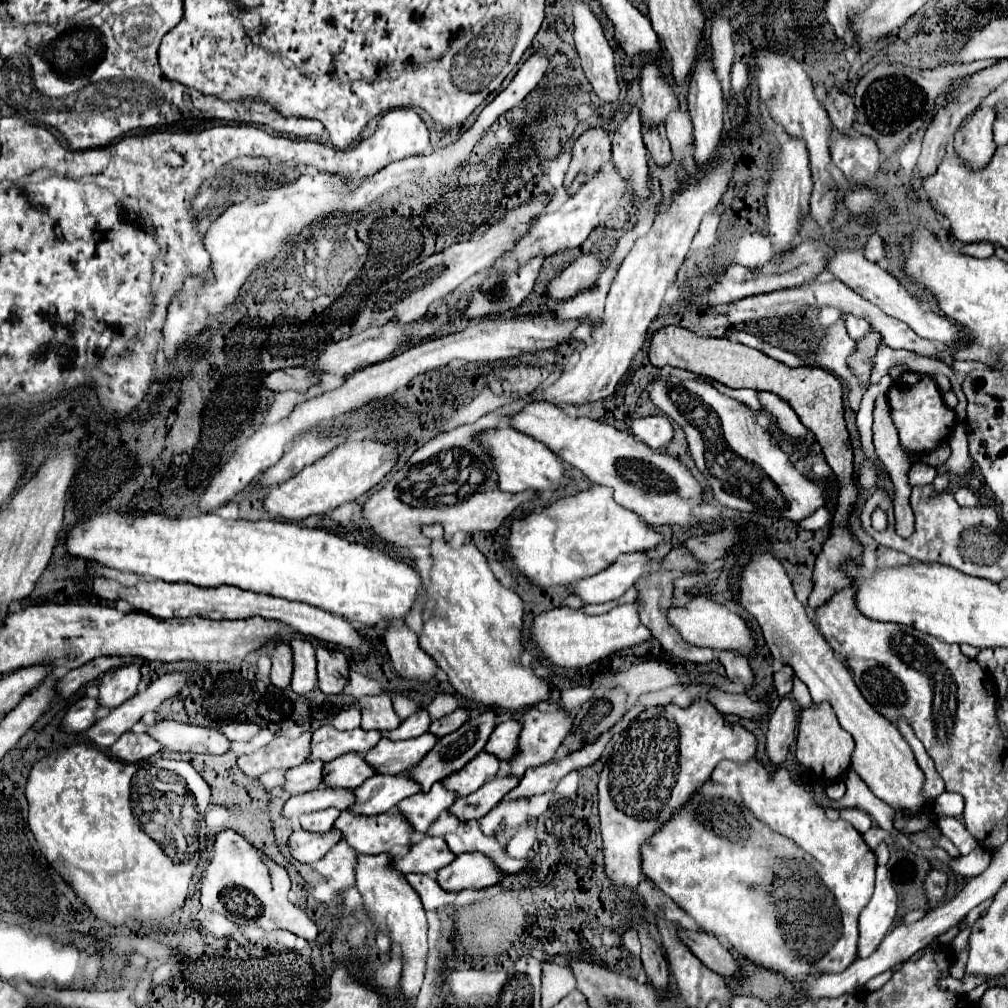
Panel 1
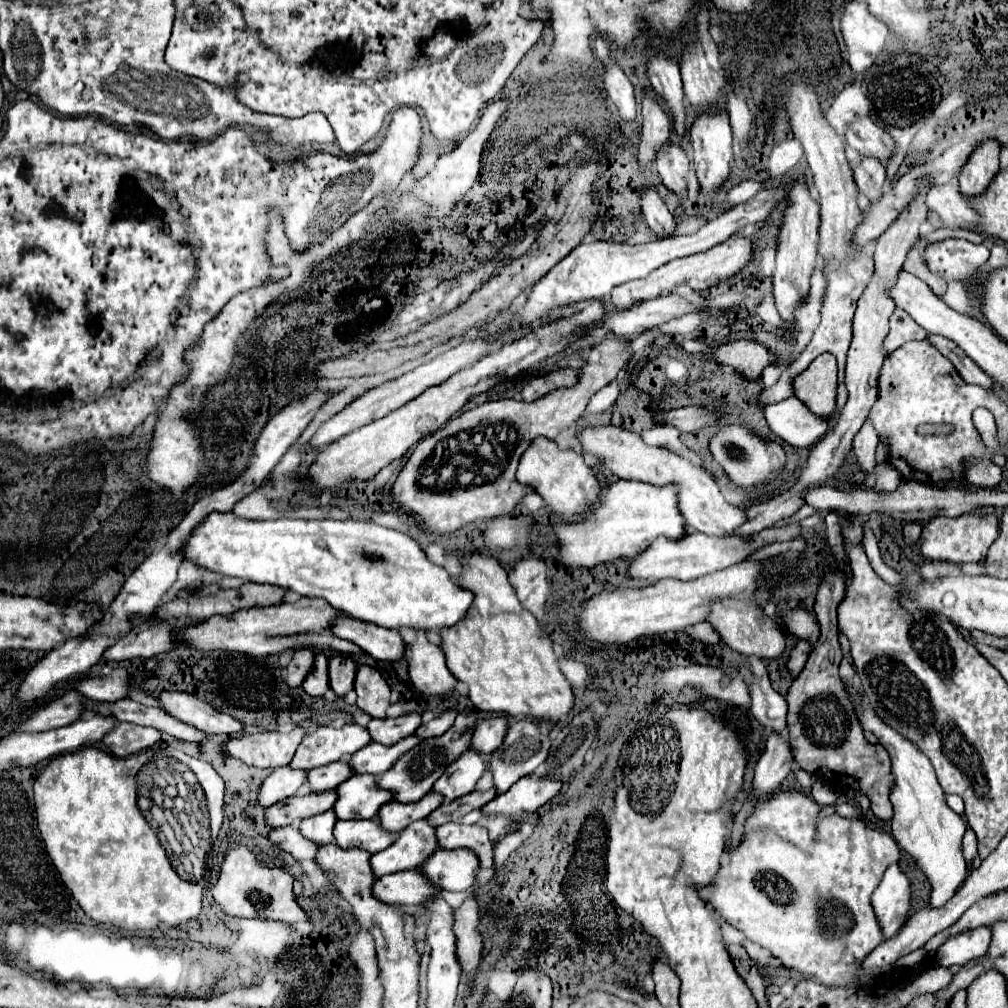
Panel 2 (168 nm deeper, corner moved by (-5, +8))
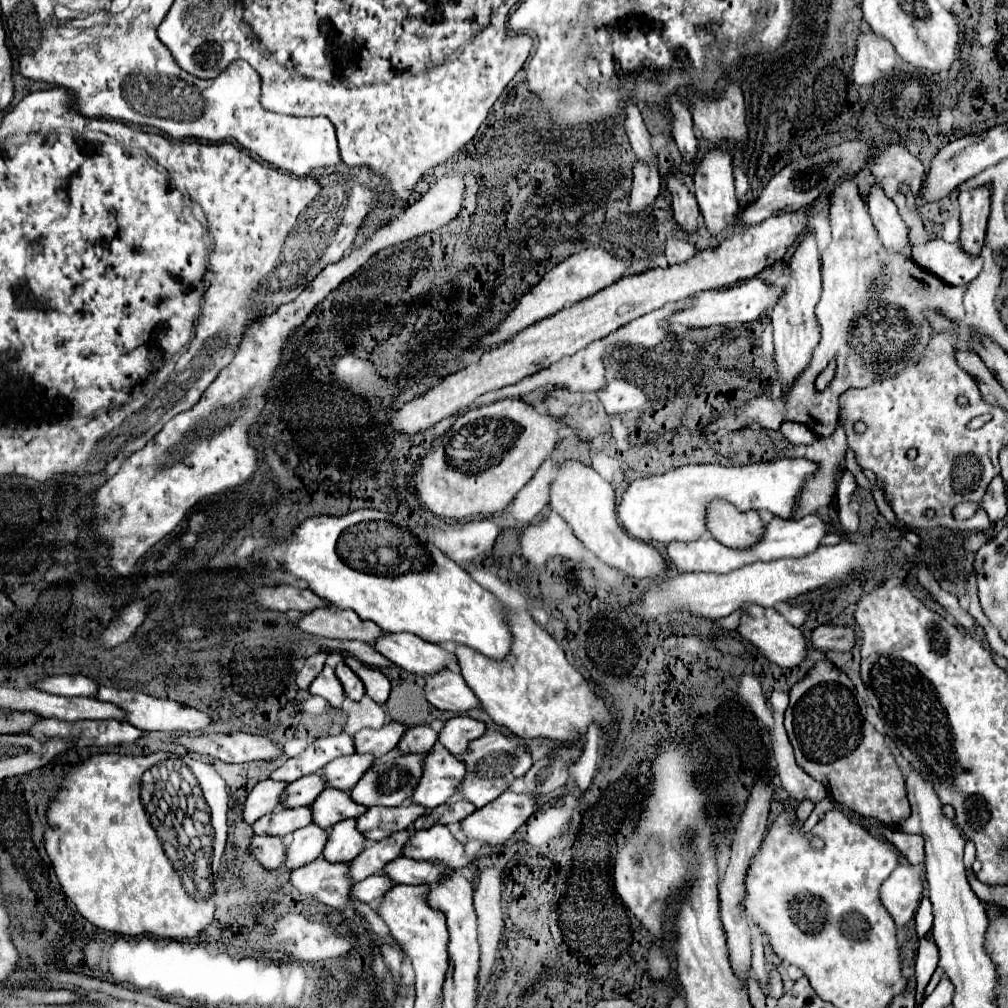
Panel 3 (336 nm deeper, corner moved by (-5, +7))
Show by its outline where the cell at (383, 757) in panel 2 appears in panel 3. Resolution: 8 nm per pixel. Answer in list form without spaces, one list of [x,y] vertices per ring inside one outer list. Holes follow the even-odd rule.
[[[351,754],[351,756],[341,756],[333,762],[329,762],[321,774],[327,780],[327,786],[341,788],[341,790],[351,790],[353,784],[361,780],[361,776],[373,766],[375,756],[373,754]]]

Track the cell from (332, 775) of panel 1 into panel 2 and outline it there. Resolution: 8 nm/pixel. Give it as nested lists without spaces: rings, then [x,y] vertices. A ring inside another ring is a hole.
[[[337,761],[337,763],[329,763],[325,767],[307,771],[307,785],[309,785],[311,793],[325,793],[325,791],[335,789],[343,781],[347,781],[351,775],[353,775],[353,771],[351,771],[349,763]]]

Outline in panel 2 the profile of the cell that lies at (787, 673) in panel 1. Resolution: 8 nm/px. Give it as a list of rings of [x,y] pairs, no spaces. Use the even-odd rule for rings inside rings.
[[[801,639],[801,641],[793,647],[793,651],[791,651],[791,655],[789,655],[789,661],[787,661],[787,667],[789,667],[789,671],[791,671],[793,677],[797,677],[797,675],[803,671],[805,661],[807,661],[811,649],[813,649],[813,645],[811,645],[809,641],[805,641],[805,639]]]

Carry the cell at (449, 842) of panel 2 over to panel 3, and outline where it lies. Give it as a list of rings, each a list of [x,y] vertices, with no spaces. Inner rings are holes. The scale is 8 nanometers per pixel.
[[[443,824],[415,832],[413,840],[409,840],[405,846],[403,856],[409,856],[413,860],[439,860],[453,870],[459,870],[461,866],[469,866],[473,862],[473,858],[467,856],[465,846],[455,840],[455,836]]]

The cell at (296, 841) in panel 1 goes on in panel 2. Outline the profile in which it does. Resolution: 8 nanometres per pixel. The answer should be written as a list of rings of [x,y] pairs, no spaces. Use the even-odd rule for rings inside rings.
[[[281,827],[281,829],[273,829],[269,831],[269,841],[283,853],[293,855],[297,861],[301,859],[315,859],[317,849],[313,847],[313,843],[309,839],[305,839],[299,829],[295,827]]]

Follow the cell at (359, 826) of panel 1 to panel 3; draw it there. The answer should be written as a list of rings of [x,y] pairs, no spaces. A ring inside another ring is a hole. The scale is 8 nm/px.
[[[341,820],[331,828],[323,856],[329,862],[349,862],[357,858],[365,848],[365,836],[357,832],[355,820]]]

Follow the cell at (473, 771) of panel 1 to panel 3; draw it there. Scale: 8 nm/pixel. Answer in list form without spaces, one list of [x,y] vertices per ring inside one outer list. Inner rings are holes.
[[[435,748],[425,758],[425,776],[413,792],[413,802],[425,808],[437,808],[445,804],[465,778],[465,764],[453,756],[447,748]]]

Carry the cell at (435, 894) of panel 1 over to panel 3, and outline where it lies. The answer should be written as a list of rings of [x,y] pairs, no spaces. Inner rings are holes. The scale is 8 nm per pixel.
[[[385,874],[369,876],[363,882],[355,882],[353,884],[351,898],[353,900],[361,900],[361,902],[379,900],[379,898],[385,896],[385,892],[389,892],[389,888],[393,888],[393,882],[389,878],[385,878]]]

